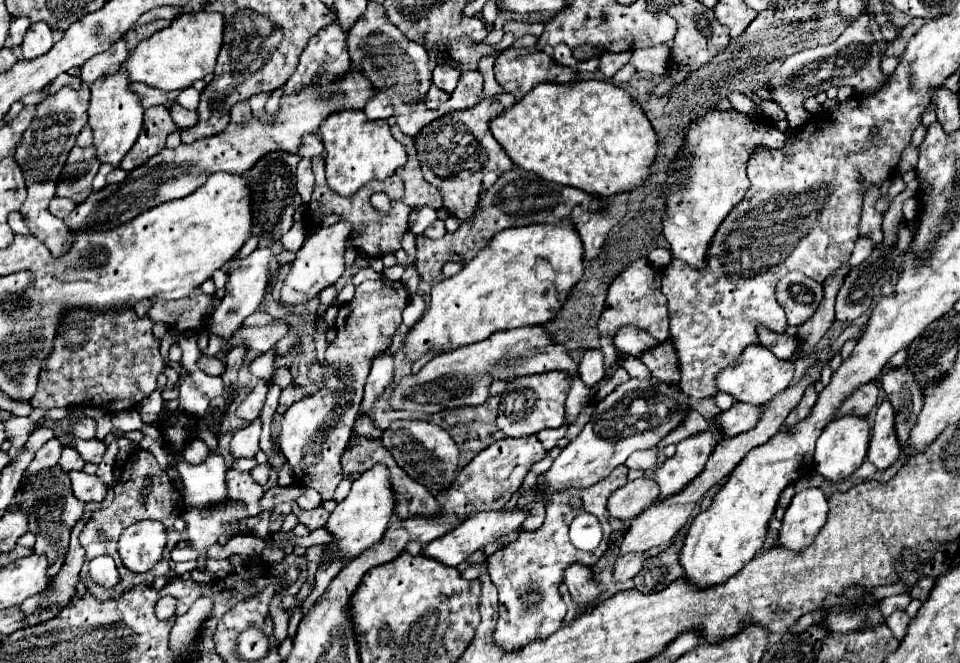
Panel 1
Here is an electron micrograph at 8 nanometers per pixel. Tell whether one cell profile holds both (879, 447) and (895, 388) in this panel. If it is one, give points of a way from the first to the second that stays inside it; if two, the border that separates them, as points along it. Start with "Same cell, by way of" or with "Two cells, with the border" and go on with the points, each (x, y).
Two cells, with the border (886, 398), (891, 402), (891, 405), (893, 406), (895, 412), (895, 431), (897, 432), (898, 440), (901, 447)

